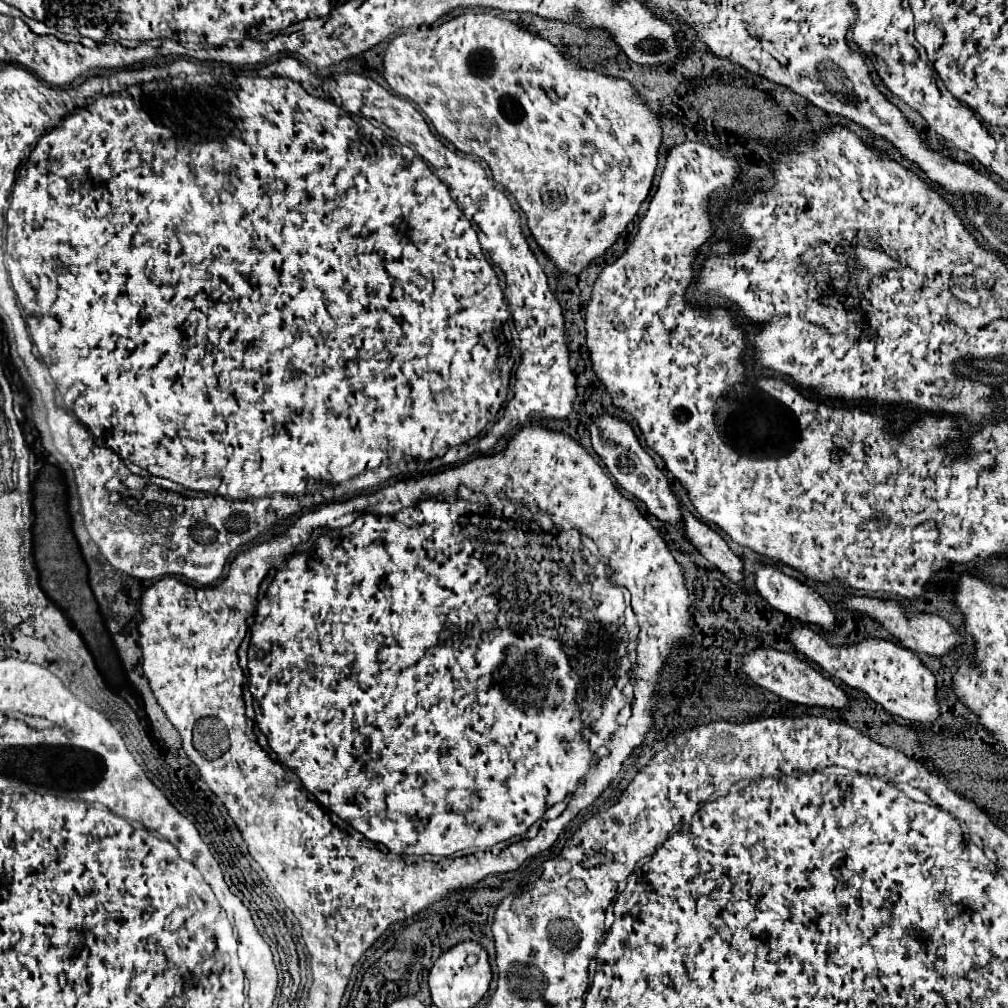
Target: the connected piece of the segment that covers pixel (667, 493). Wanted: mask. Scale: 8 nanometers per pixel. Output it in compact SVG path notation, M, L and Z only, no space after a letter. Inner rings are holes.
M607 413L599 415L597 421L591 425L591 443L593 443L593 449L597 451L597 455L607 465L609 473L615 477L615 481L623 489L627 489L631 495L641 499L647 505L649 513L655 515L657 519L681 527L679 503L671 491L671 485L669 485L667 477L663 475L663 471L657 469L655 461L649 457L649 453L639 443L639 437L635 435L629 421L625 421L621 417L607 415Z

